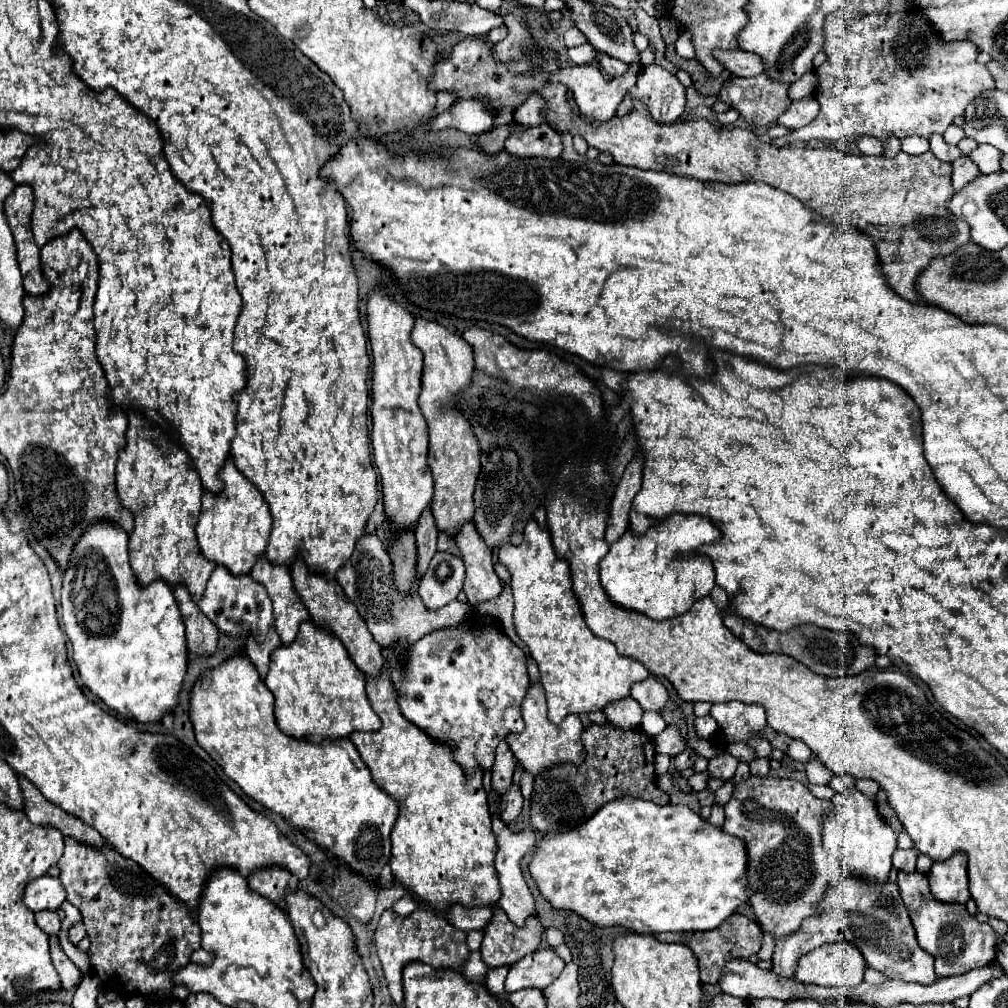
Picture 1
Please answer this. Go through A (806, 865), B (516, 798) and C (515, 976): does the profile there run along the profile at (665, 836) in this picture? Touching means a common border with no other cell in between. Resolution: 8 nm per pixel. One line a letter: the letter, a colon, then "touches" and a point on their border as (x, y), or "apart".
A: touches (746, 858)
B: apart
C: apart

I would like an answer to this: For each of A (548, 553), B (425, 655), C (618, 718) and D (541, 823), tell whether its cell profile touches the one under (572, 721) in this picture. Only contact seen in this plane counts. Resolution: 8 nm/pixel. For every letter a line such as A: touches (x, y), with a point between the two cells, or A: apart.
A: touches (547, 707)
B: touches (521, 715)
C: apart
D: touches (569, 762)

